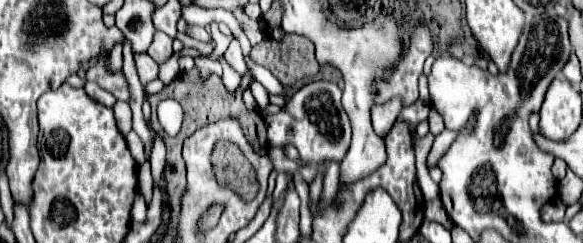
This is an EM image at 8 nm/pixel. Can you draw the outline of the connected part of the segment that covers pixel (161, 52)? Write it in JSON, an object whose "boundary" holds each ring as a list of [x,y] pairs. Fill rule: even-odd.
{"boundary":[[[157,32],[155,38],[153,38],[153,44],[151,44],[149,50],[147,50],[147,54],[149,54],[157,64],[163,64],[163,62],[167,62],[167,60],[173,56],[171,44],[173,44],[173,38],[171,38],[171,36],[167,36],[167,34],[163,34],[163,32]]]}

